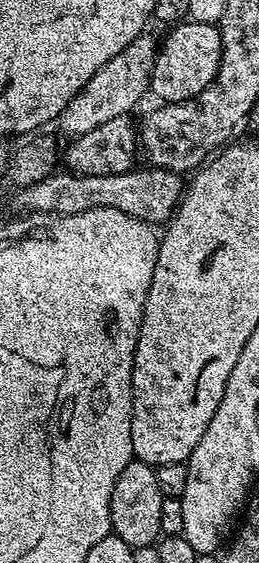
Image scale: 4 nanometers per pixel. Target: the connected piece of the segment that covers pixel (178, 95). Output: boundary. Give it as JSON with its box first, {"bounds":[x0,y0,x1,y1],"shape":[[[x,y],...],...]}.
{"bounds":[150,22,221,104],"shape":[[[180,22],[170,29],[167,37],[158,45],[156,62],[152,70],[150,91],[156,96],[156,101],[165,104],[185,102],[205,86],[215,80],[217,70],[221,66],[221,34],[214,23],[191,24]]]}

